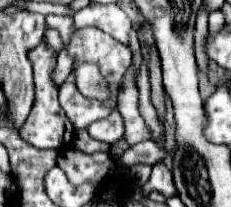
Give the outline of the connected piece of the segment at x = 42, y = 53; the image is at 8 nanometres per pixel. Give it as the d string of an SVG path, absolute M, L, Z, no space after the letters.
M42 39L40 45L34 47L28 53L28 59L30 59L32 67L34 67L34 105L32 105L32 111L30 111L24 127L20 127L20 137L24 141L32 143L34 147L62 151L74 139L74 125L70 123L64 109L60 107L60 103L58 103L58 87L52 81L52 73L56 69L56 51L46 43L46 39Z

